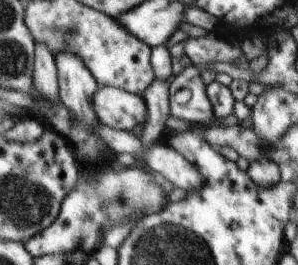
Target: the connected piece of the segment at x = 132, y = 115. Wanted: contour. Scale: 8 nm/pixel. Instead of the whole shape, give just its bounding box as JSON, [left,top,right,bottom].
[94,86,149,132]

